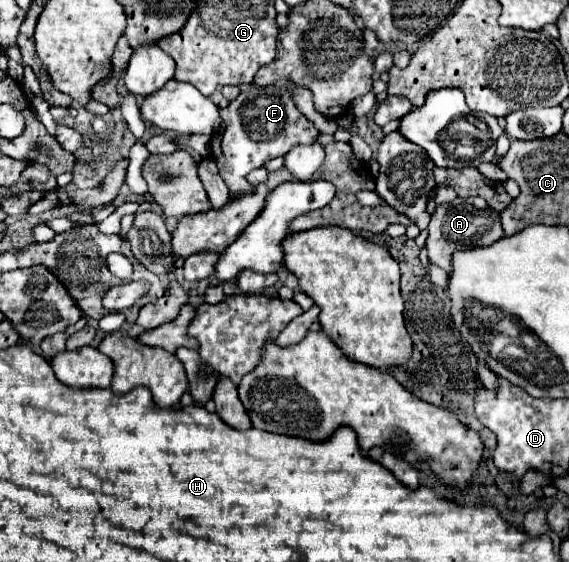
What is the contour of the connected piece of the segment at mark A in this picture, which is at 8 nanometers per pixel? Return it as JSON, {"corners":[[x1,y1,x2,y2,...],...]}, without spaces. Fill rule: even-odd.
{"corners":[[457,197,453,203,443,203,437,205,433,215,431,215,431,223,429,223,429,237,427,237,427,251,429,251,429,259,439,265,441,269,445,269,447,273,451,271,449,263,451,263,451,253,455,249,469,249,469,247,483,247,483,245,491,245,495,243,499,237,503,237,503,229,501,229,501,221,499,221,499,213,495,213,495,209,491,209,487,205,487,201,483,201,481,197,475,199,461,199]]}

